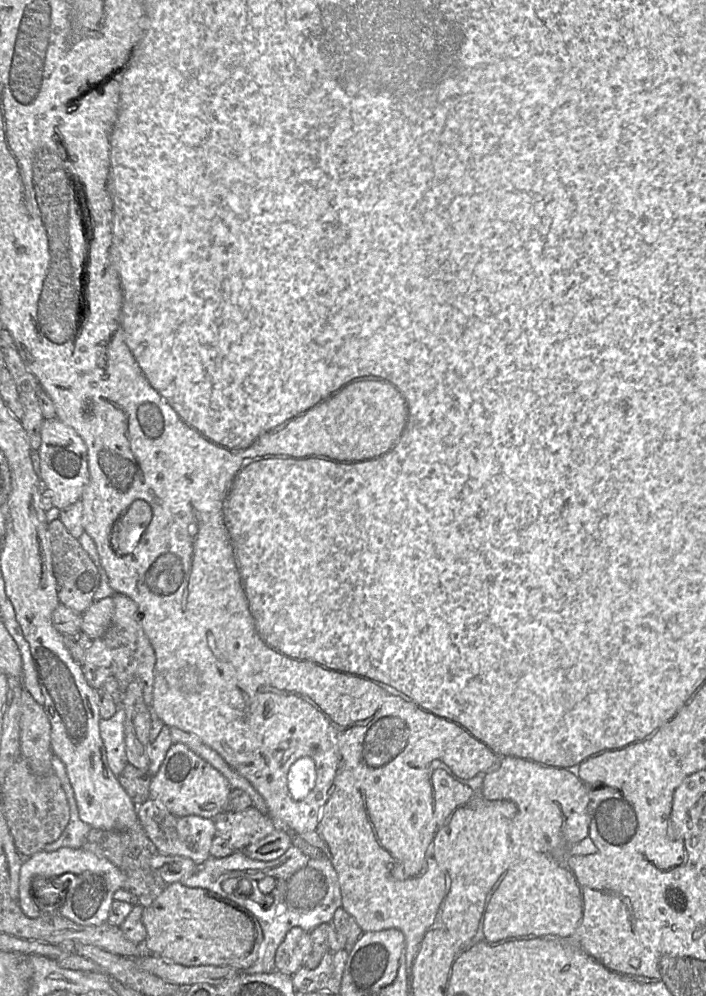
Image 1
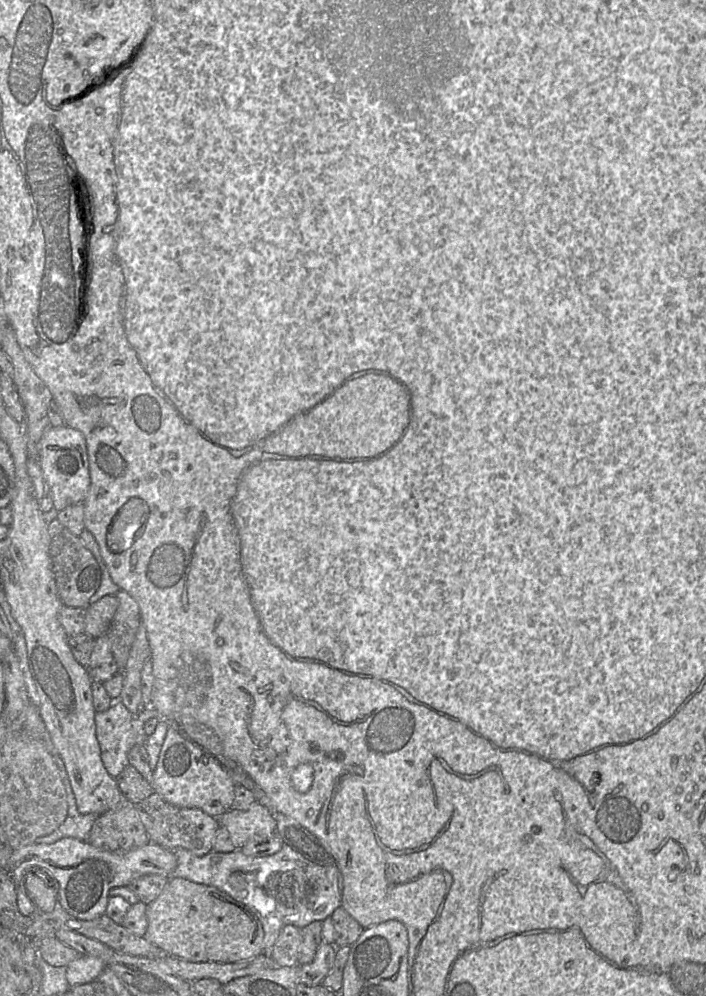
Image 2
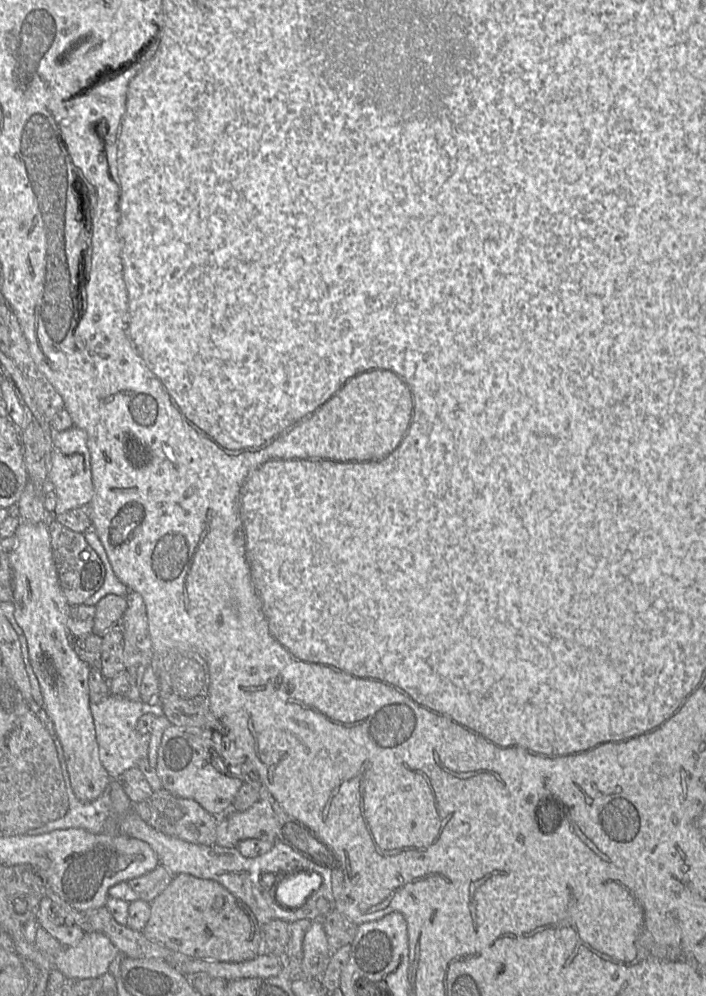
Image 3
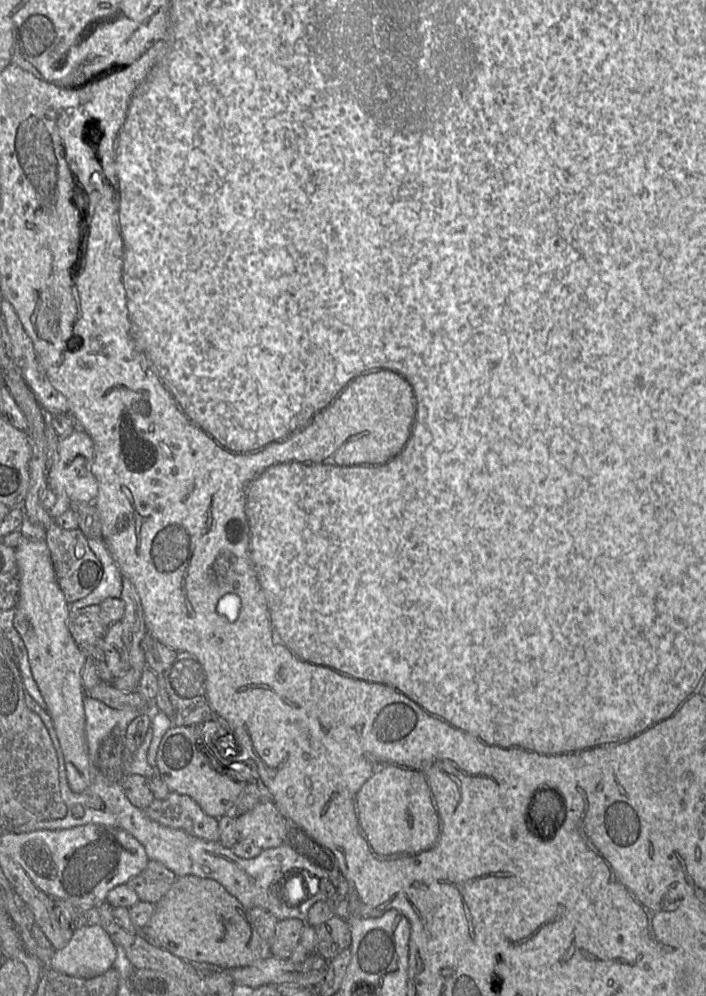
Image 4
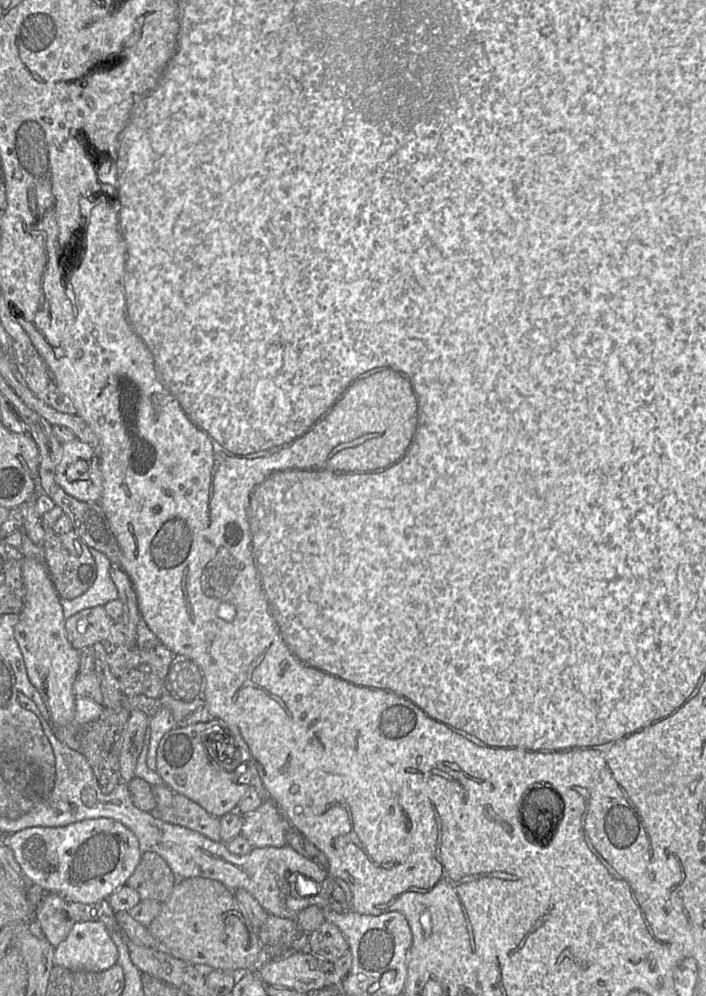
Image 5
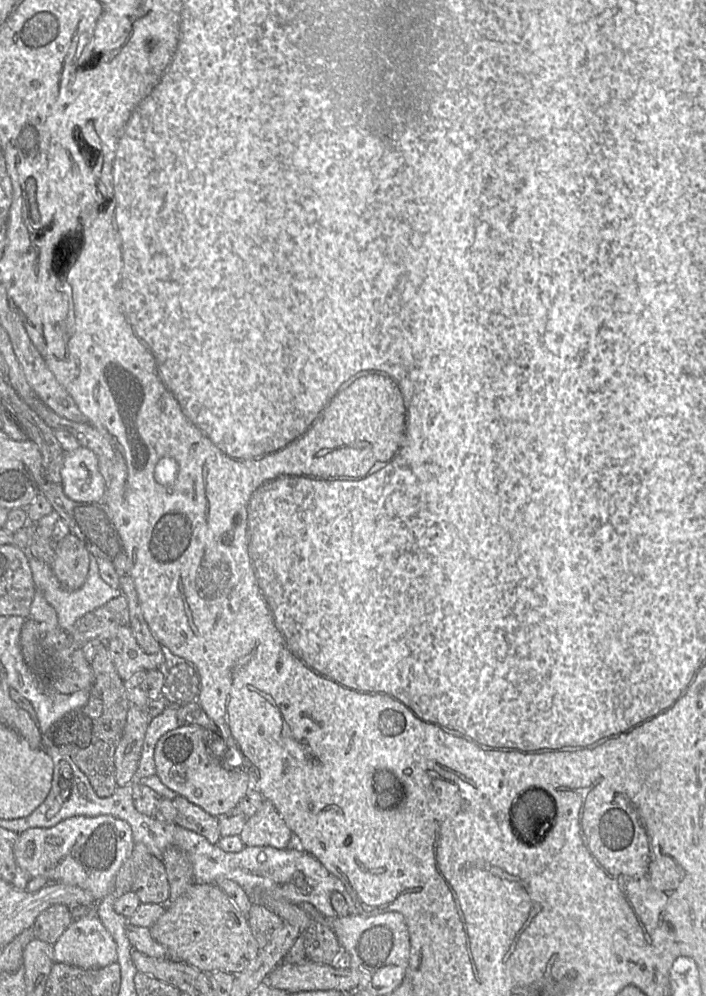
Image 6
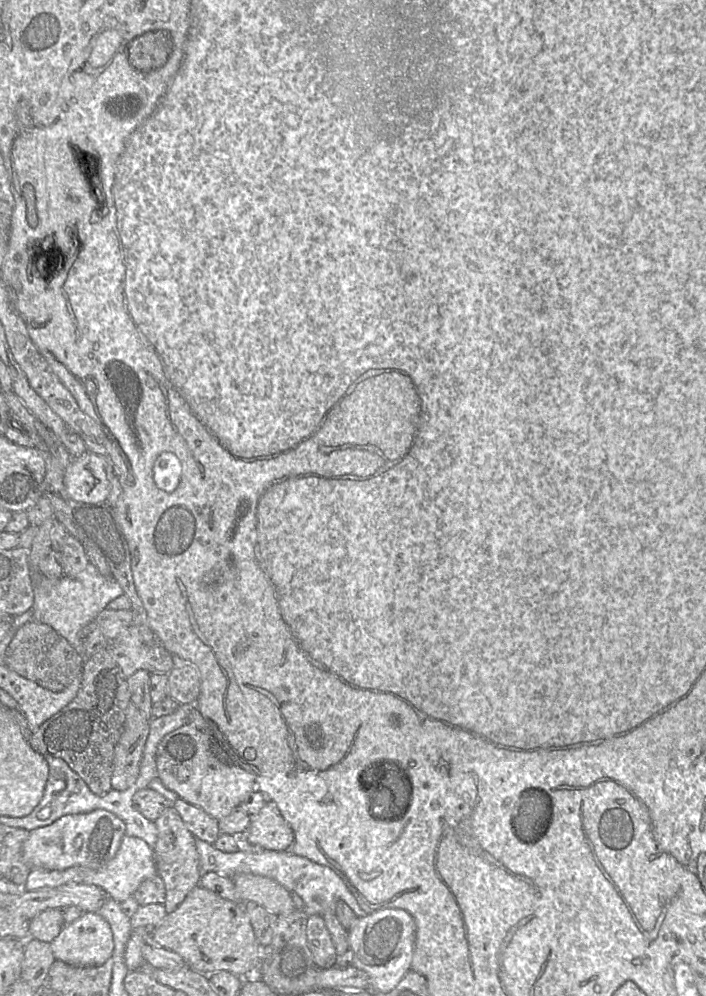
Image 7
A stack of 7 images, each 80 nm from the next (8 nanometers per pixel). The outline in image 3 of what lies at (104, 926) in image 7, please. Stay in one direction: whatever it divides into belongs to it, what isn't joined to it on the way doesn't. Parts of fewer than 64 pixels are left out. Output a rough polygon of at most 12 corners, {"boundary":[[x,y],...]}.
{"boundary":[[90,932],[52,964],[70,979],[108,972],[117,948]]}

